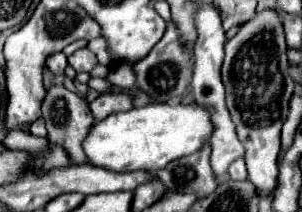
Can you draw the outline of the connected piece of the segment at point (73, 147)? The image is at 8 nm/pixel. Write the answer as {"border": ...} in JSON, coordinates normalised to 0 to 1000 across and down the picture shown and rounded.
{"border":[[[182,396],[142,462],[136,538],[156,585],[156,651],[175,679],[202,679],[248,774],[288,774],[268,679],[308,585],[295,491],[215,406]]]}

